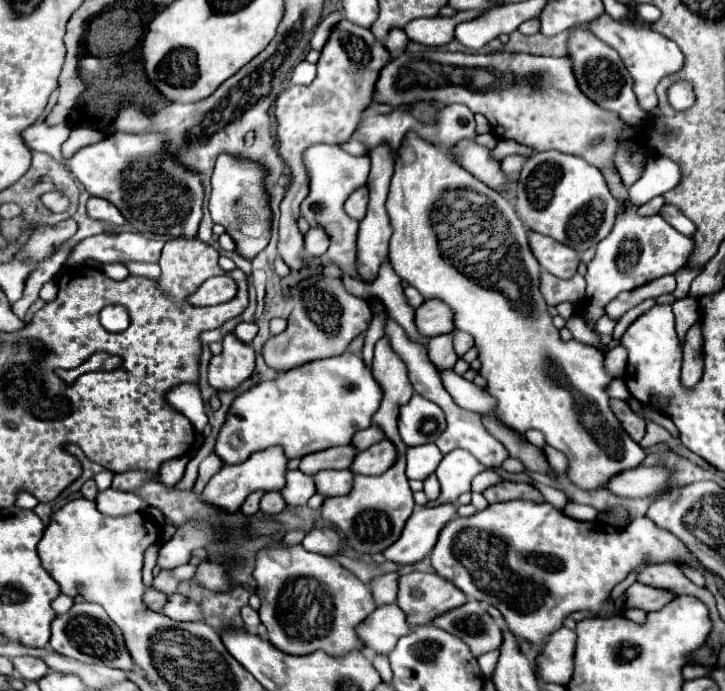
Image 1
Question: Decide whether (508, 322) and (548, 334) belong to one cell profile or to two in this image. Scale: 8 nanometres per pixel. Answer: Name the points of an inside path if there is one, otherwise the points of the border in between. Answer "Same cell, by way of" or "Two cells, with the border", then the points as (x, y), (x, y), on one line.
Same cell, by way of (528, 332)

